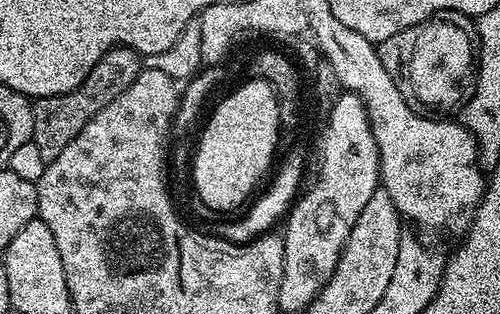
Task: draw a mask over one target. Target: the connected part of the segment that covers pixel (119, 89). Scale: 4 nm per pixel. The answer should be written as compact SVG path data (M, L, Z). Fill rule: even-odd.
M114 46L101 56L94 68L90 68L86 80L82 80L78 88L65 94L35 99L32 102L32 142L38 146L44 159L56 158L58 152L62 152L62 148L66 148L66 144L70 144L70 140L74 140L74 136L78 136L78 132L82 132L82 128L86 128L86 124L106 108L106 104L110 104L110 100L118 100L118 96L134 84L141 69L142 55L138 51L128 46Z

